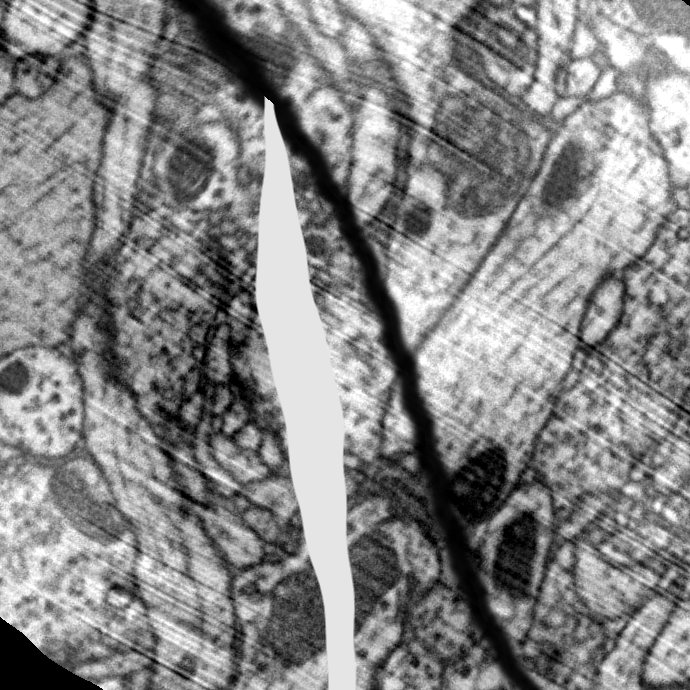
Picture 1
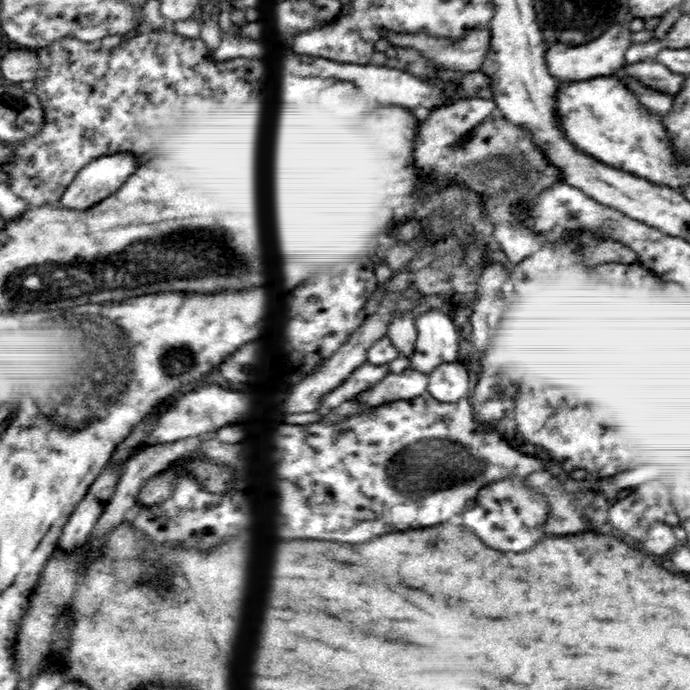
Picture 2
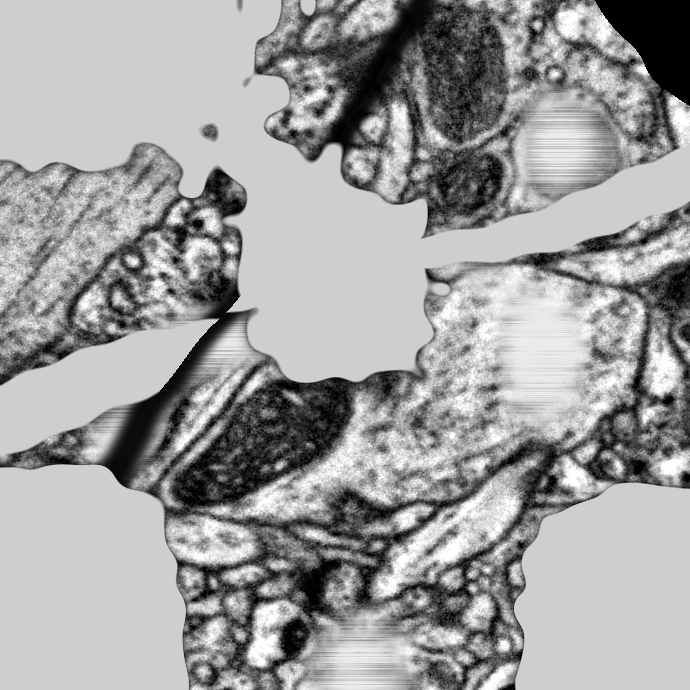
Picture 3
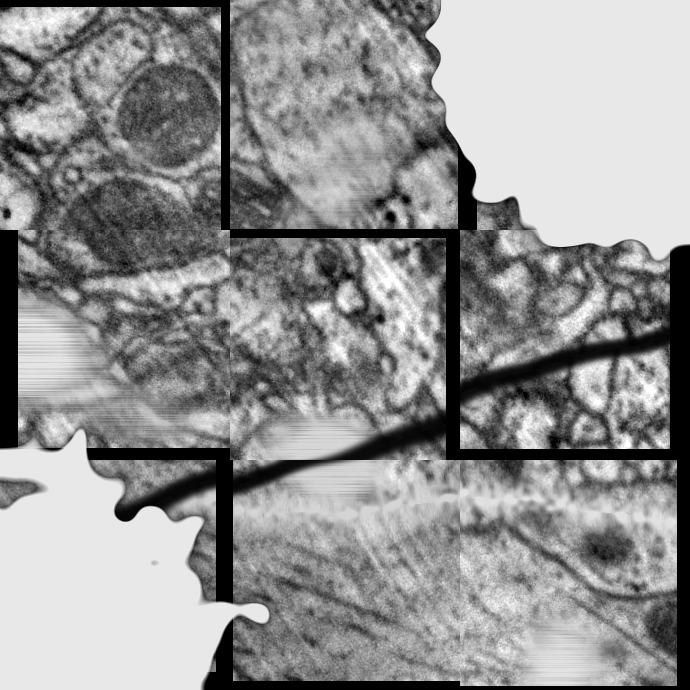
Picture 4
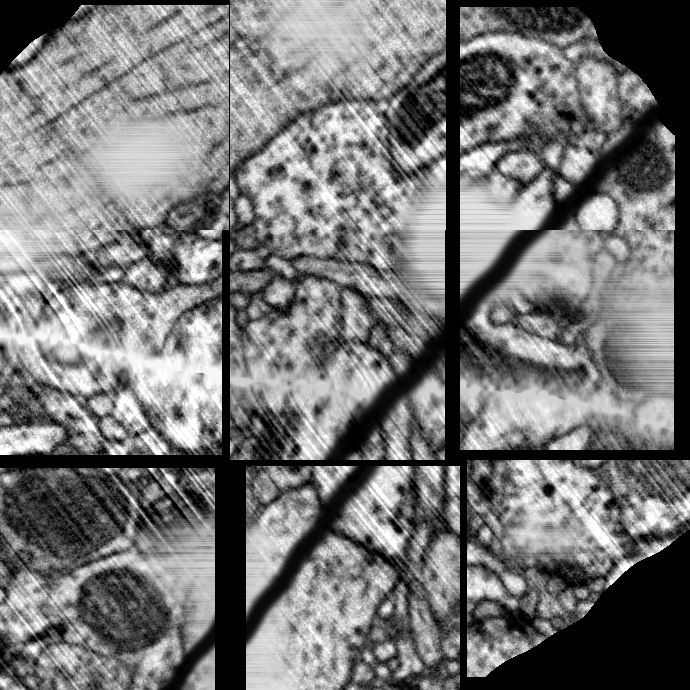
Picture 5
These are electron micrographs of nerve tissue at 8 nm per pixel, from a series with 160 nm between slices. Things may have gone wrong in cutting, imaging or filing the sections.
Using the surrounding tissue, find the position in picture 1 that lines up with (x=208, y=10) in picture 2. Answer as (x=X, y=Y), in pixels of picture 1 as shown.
(x=649, y=487)

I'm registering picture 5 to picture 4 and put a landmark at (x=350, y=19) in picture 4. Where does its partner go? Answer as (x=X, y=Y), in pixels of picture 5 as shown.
(x=307, y=642)

